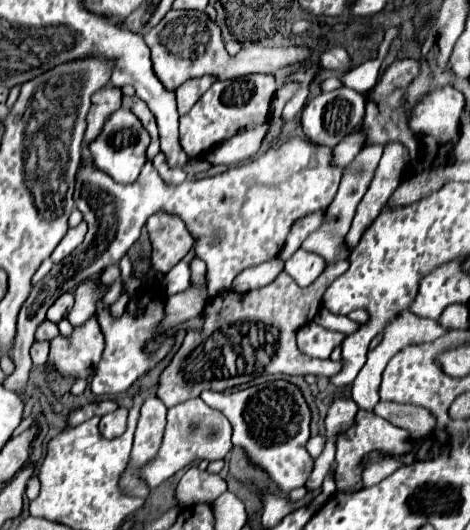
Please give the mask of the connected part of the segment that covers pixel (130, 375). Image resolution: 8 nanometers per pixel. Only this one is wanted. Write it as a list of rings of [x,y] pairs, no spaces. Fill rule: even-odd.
[[[142,290],[136,314],[134,316],[124,314],[118,320],[114,320],[110,316],[110,310],[102,308],[102,304],[98,302],[98,322],[102,326],[104,338],[106,338],[106,348],[104,348],[102,362],[98,364],[96,374],[93,375],[92,382],[90,382],[90,388],[95,395],[114,396],[118,392],[128,390],[140,374],[144,374],[150,368],[154,368],[156,362],[166,356],[166,352],[172,348],[172,338],[164,340],[160,350],[156,354],[152,354],[152,356],[142,352],[144,342],[156,334],[156,324],[162,320],[162,314],[164,314],[164,304],[162,302],[154,302],[154,290]],[[126,358],[130,358],[130,360],[126,362]]]

